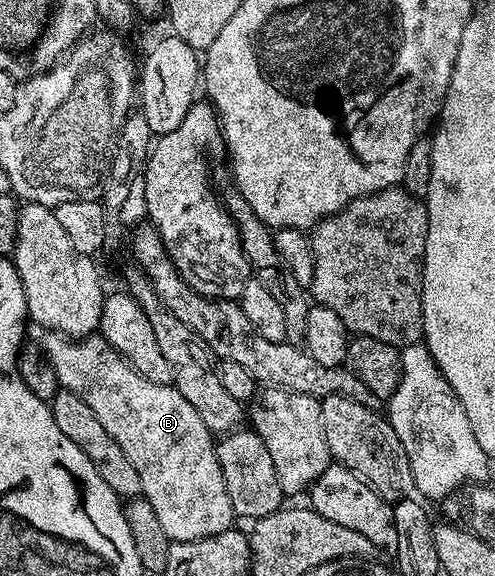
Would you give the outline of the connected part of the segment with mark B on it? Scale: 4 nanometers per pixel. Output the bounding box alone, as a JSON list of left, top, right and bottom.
[36,330,236,543]

